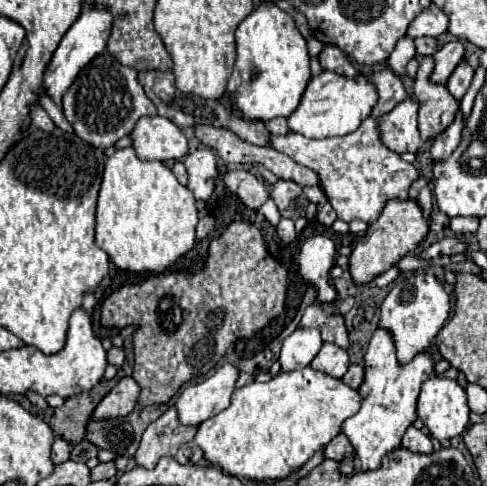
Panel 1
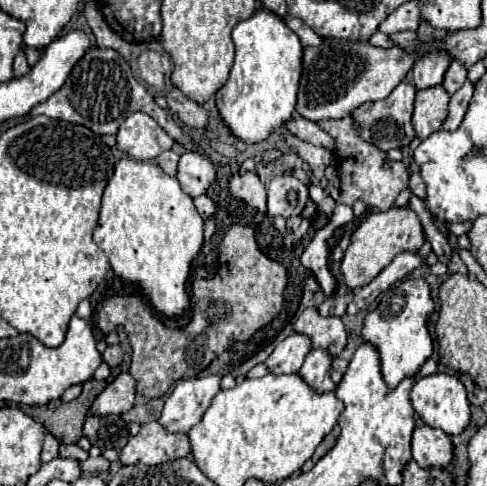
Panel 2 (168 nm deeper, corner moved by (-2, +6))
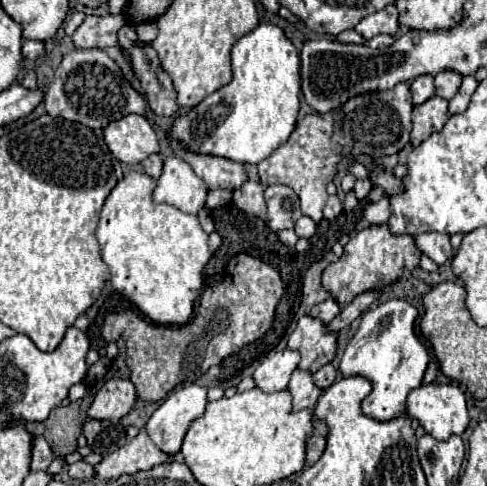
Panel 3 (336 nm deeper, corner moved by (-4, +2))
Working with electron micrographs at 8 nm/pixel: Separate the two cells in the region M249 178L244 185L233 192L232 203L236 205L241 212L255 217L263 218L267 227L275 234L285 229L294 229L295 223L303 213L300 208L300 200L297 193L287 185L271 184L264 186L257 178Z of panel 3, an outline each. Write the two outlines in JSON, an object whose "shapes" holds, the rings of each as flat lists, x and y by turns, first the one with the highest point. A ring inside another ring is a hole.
{"shapes":[[[249,178,244,185,233,192,232,203,236,205,241,212,255,217,266,217,266,202,264,198,265,186,257,178]],[[271,184,265,187,266,217,264,222,275,234,285,229,294,229,303,213,297,193,287,185]]]}

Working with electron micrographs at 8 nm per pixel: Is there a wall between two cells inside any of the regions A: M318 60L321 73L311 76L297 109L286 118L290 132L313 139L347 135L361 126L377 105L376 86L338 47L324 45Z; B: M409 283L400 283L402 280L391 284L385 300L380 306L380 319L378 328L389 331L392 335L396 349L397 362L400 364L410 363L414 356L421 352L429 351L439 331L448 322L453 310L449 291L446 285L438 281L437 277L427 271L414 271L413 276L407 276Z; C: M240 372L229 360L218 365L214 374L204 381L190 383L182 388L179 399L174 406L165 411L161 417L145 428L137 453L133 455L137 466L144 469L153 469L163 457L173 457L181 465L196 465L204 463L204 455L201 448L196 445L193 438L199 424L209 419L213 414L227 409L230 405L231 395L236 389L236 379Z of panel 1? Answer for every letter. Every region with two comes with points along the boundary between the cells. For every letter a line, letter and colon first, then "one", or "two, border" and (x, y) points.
A: two, border (322, 70), (334, 70), (349, 77), (354, 76), (360, 71)
B: one
C: two, border (174, 406), (173, 408), (176, 411), (178, 420), (183, 424), (192, 425), (196, 428)

